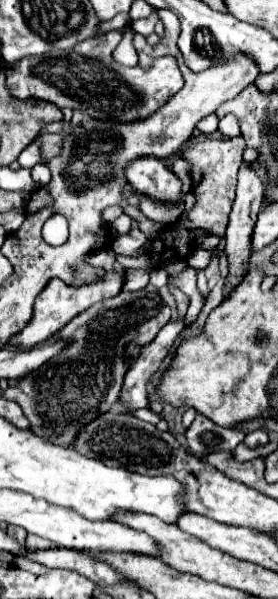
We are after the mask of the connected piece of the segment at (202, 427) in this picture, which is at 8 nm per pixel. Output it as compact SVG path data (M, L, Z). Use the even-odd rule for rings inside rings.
M196 415L194 423L186 431L188 449L202 457L216 451L232 451L238 443L242 443L246 437L244 431L232 429L232 427L220 427L206 419L204 415Z

